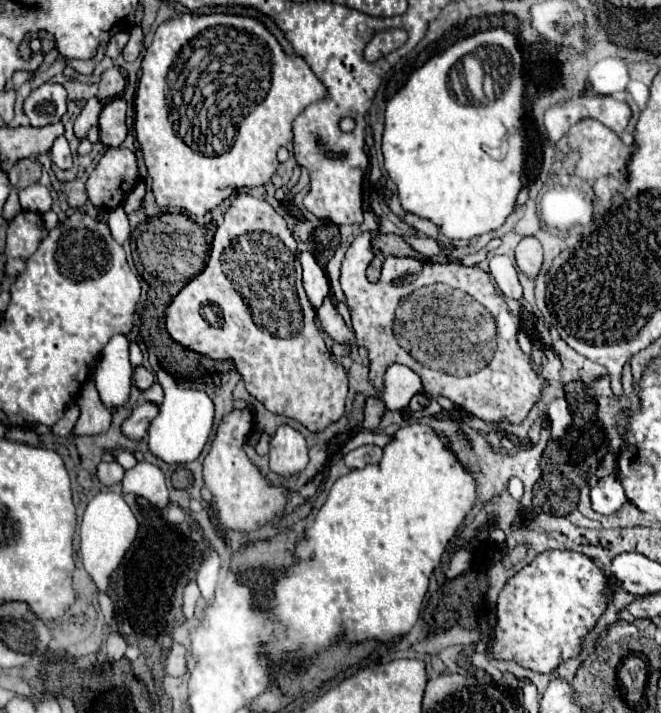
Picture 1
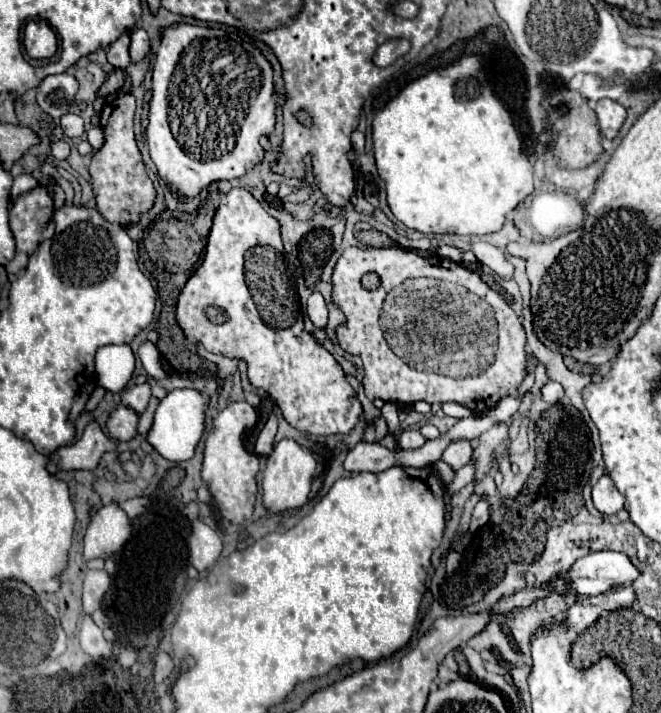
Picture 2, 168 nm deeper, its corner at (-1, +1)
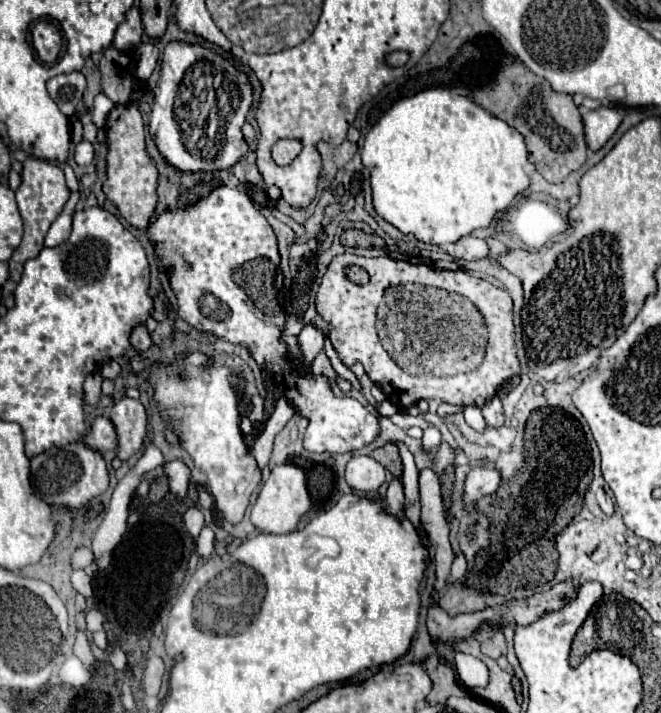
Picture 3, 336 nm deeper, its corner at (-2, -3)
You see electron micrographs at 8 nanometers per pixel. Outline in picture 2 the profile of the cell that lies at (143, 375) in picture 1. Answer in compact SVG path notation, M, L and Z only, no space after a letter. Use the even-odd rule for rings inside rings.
M141 384L141 386L131 386L131 388L125 388L121 392L121 402L123 406L135 410L137 414L143 414L147 404L149 404L149 398L151 398L151 388L149 384Z

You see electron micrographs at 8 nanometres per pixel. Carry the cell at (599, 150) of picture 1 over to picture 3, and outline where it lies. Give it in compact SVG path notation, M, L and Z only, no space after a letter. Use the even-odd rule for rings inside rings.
M504 58L504 66L492 84L468 94L484 110L494 112L524 136L530 162L534 162L548 182L562 182L570 172L578 170L586 162L588 146L584 124L572 96L556 92L542 76L530 72L522 62Z

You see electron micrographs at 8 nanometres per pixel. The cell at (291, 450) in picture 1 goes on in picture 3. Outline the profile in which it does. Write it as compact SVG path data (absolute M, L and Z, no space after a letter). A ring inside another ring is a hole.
M278 464L272 468L270 478L264 482L258 500L252 508L250 520L256 528L262 528L262 532L272 534L288 534L296 528L298 520L310 510L312 500L306 486L306 472L294 464Z

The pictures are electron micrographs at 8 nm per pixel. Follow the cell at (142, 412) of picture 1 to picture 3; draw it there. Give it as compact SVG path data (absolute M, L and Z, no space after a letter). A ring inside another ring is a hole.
M98 416L92 424L92 432L84 436L84 444L90 444L90 448L100 452L114 450L118 446L118 434L112 420L106 416Z

